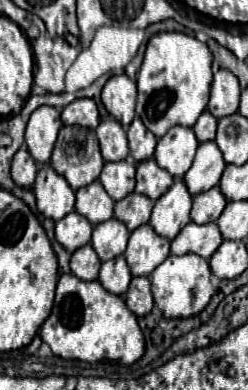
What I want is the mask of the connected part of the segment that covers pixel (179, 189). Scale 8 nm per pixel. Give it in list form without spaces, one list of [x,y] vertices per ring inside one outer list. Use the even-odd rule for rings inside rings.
[[[175,179],[171,189],[167,189],[167,193],[163,193],[153,207],[149,225],[163,237],[173,239],[191,219],[189,219],[189,211],[191,211],[191,193],[187,191],[187,185],[183,179]]]

